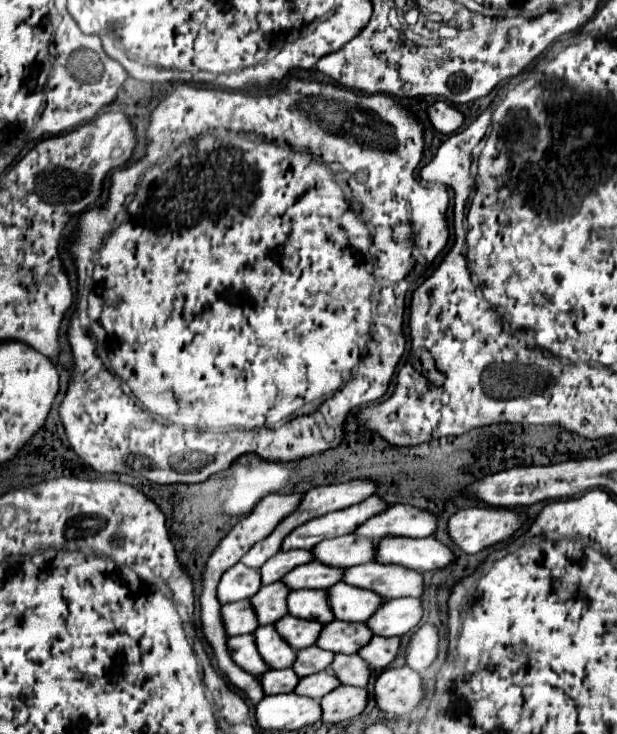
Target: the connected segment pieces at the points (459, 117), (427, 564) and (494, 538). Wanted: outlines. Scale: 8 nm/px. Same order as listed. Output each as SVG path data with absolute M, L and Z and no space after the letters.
M435 102L433 106L429 106L427 116L429 116L431 126L443 134L453 134L455 130L461 128L465 120L465 116L449 102Z
M389 536L377 546L377 562L401 564L419 572L433 572L453 564L455 554L435 538Z
M465 508L449 518L449 534L463 552L477 554L489 546L507 542L525 522L527 514L515 508Z

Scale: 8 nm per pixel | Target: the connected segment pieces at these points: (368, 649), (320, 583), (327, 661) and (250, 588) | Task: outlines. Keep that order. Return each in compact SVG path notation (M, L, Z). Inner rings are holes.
M373 636L373 640L359 650L359 656L363 660L367 660L369 666L379 672L379 670L385 670L387 666L393 664L393 660L399 654L399 648L401 648L399 636L391 636L391 638Z
M313 560L309 564L303 564L295 570L291 570L283 582L291 588L291 590L299 590L299 588L329 588L331 584L341 582L343 578L343 568L331 568L319 560Z
M309 646L297 652L297 660L293 664L293 670L299 676L309 676L309 674L317 674L323 672L331 666L331 660L335 658L333 652L327 652L319 646Z
M239 562L221 576L221 582L217 588L217 598L221 604L237 602L237 600L255 596L255 592L259 592L259 588L261 588L259 570L247 568L245 564Z

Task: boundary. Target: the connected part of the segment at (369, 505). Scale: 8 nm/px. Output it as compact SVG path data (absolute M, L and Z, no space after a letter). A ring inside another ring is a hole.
M371 496L369 500L365 500L361 504L355 504L351 508L345 508L345 510L339 510L339 512L331 512L327 516L309 520L307 524L295 528L295 532L291 532L283 540L283 550L291 550L291 548L311 550L321 540L351 534L351 532L355 532L355 528L359 524L367 522L371 516L377 516L387 506L389 504L381 496Z

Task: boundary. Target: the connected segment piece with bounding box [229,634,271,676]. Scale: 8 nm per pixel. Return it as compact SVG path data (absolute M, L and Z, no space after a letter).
M253 634L231 636L229 638L229 652L231 652L233 660L253 676L261 676L261 672L271 670L267 666L267 662L259 656L259 650L257 650Z

